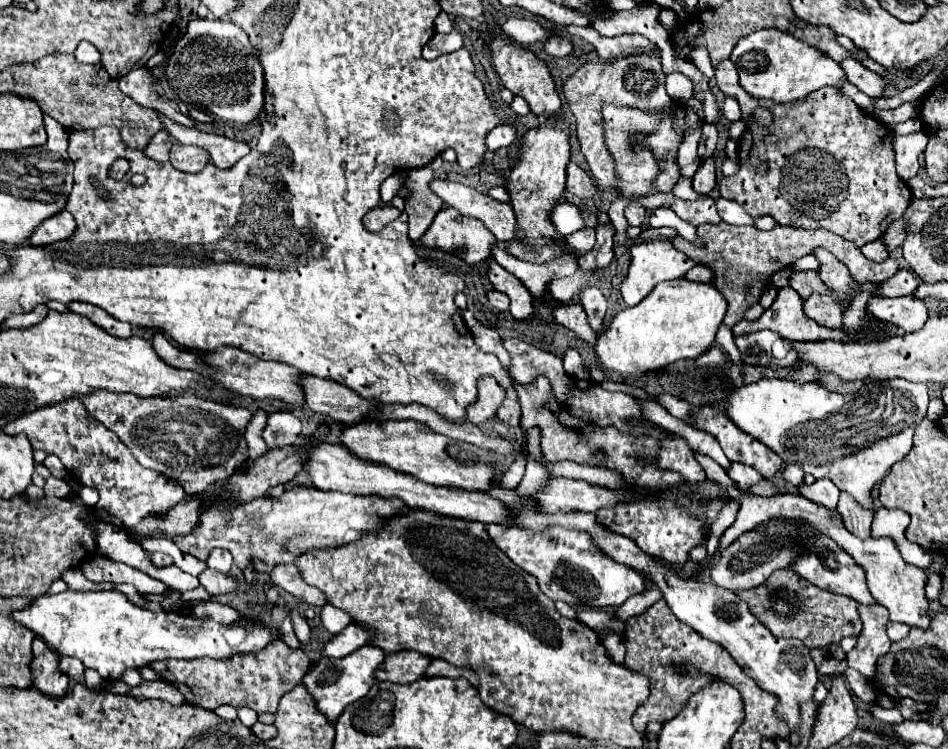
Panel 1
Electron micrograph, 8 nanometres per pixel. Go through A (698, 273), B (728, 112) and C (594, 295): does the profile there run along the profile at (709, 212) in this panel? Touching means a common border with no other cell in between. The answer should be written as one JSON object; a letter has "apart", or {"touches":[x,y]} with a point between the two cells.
{"A":"apart","B":"apart","C":"apart"}

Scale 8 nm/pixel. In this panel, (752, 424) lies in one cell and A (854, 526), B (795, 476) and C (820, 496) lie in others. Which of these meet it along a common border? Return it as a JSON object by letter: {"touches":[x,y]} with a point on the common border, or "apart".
{"A":{"touches":[856,501]},"B":{"touches":[797,465]},"C":{"touches":[831,481]}}

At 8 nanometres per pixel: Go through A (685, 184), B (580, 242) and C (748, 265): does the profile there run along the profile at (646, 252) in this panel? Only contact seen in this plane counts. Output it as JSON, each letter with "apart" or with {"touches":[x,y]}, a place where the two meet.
{"A":"apart","B":"apart","C":{"touches":[683,252]}}

